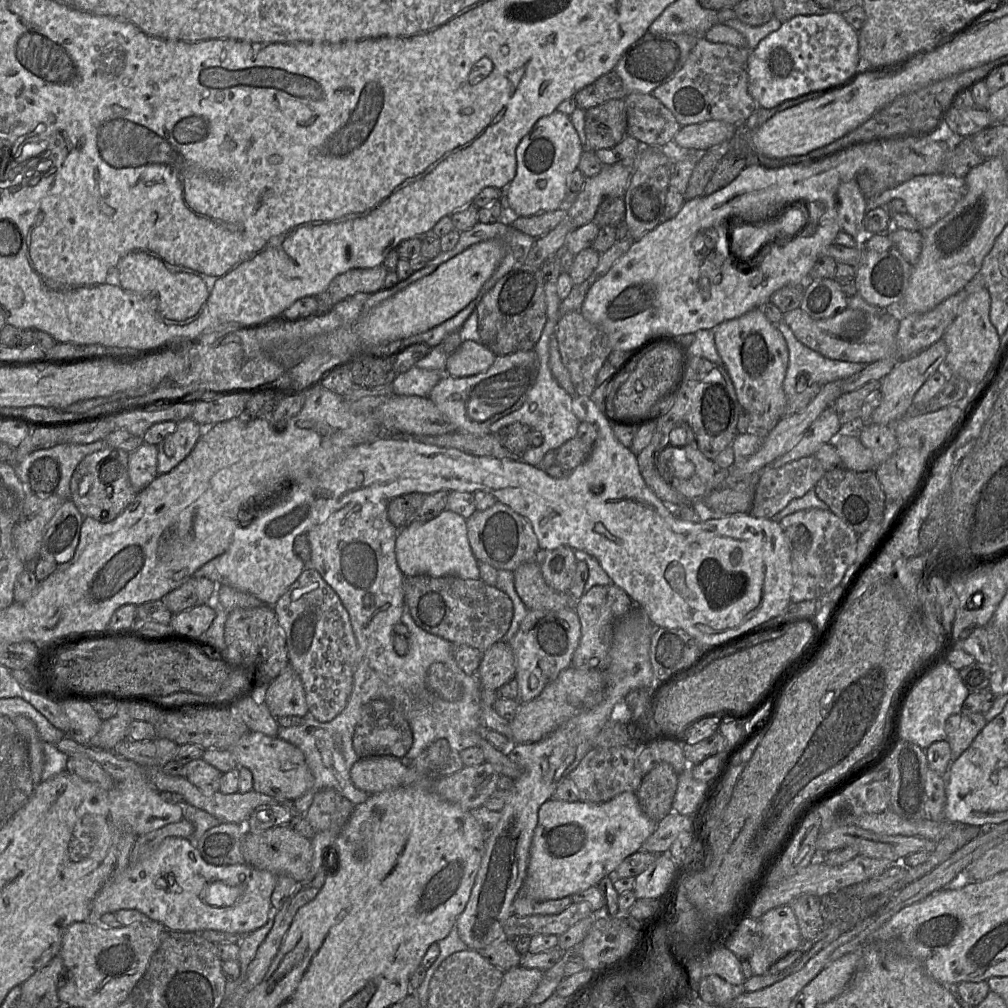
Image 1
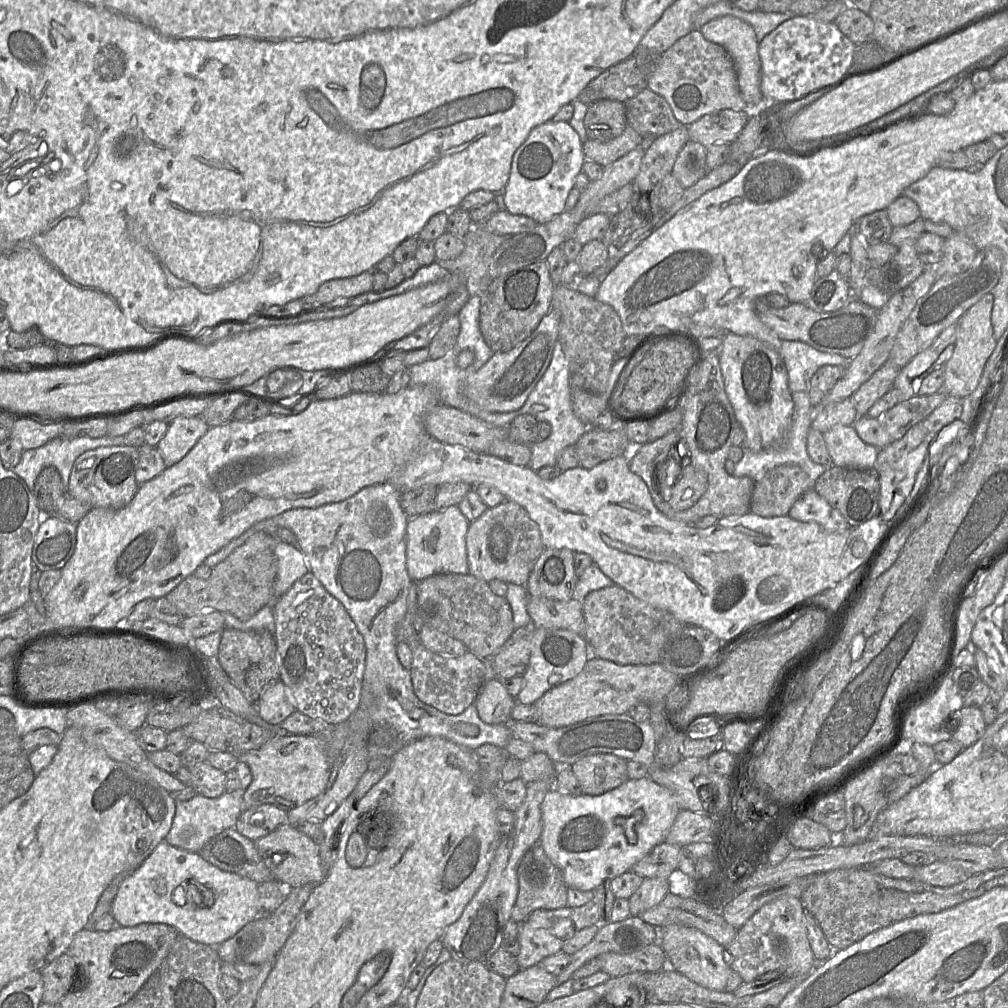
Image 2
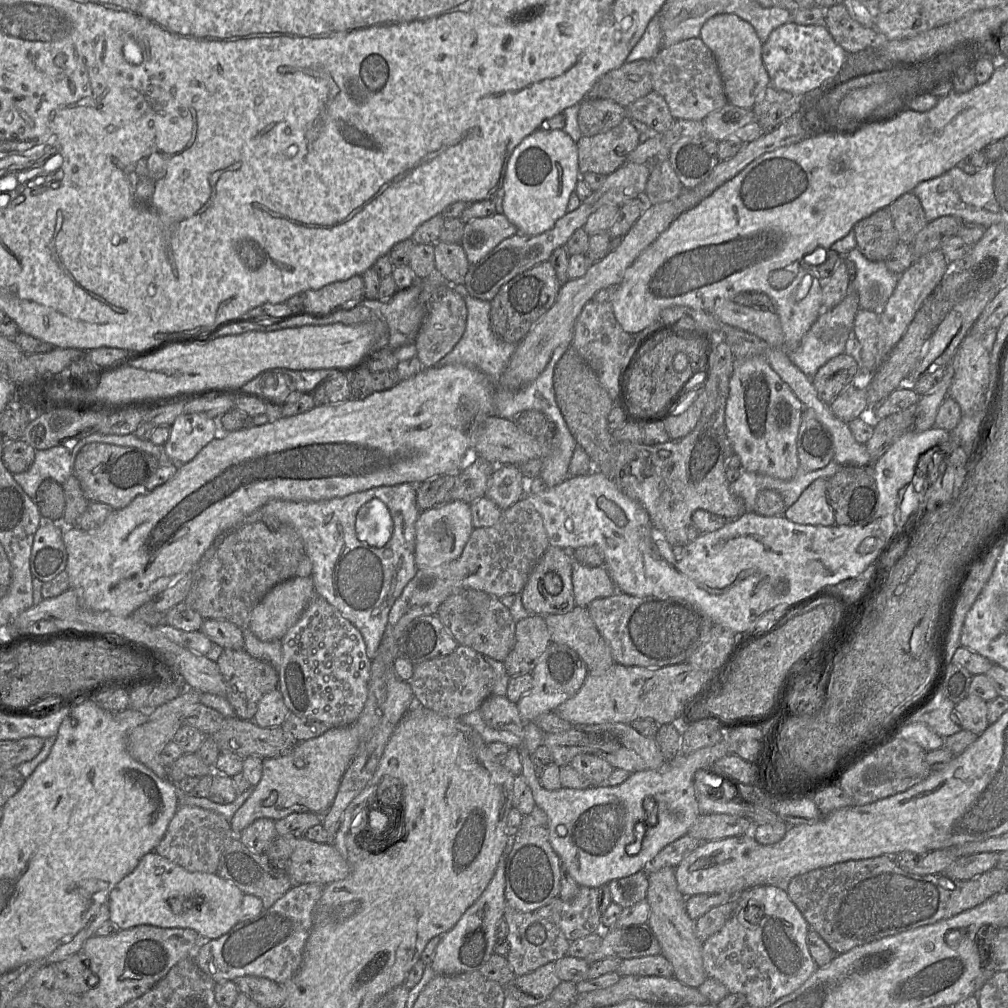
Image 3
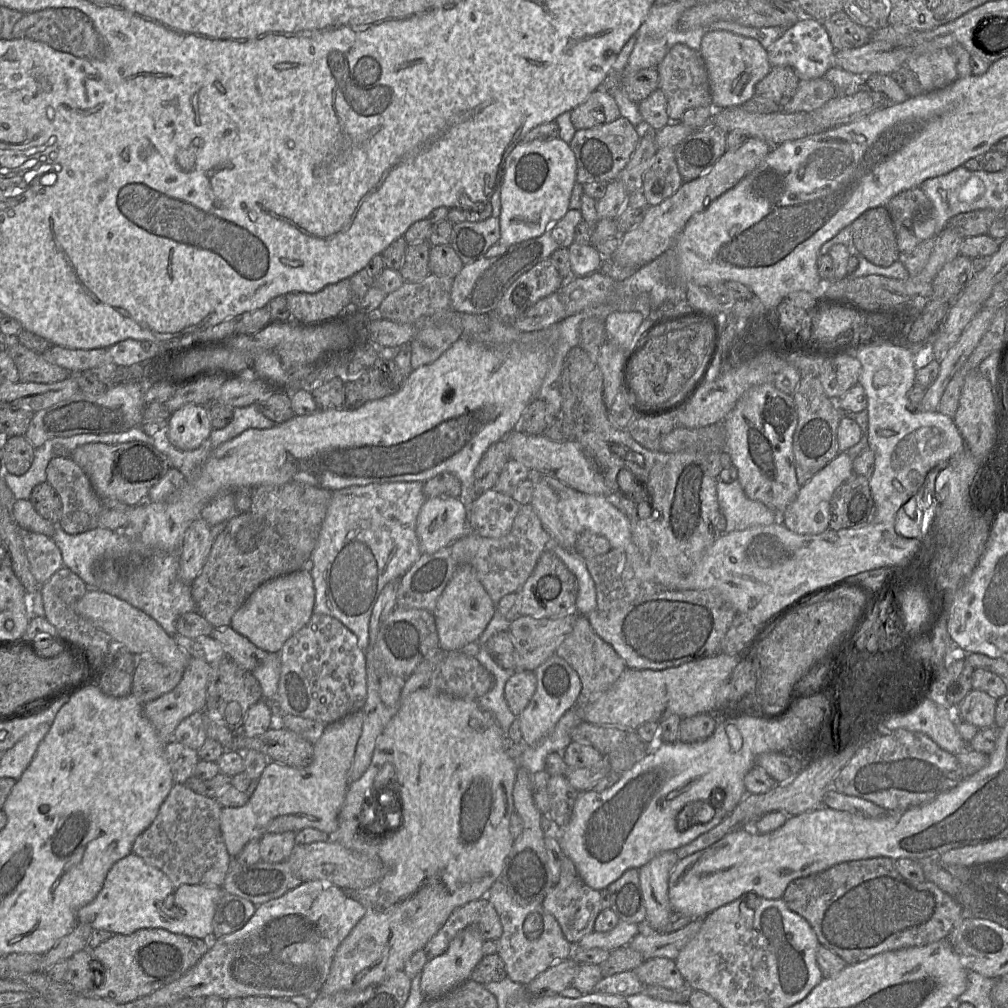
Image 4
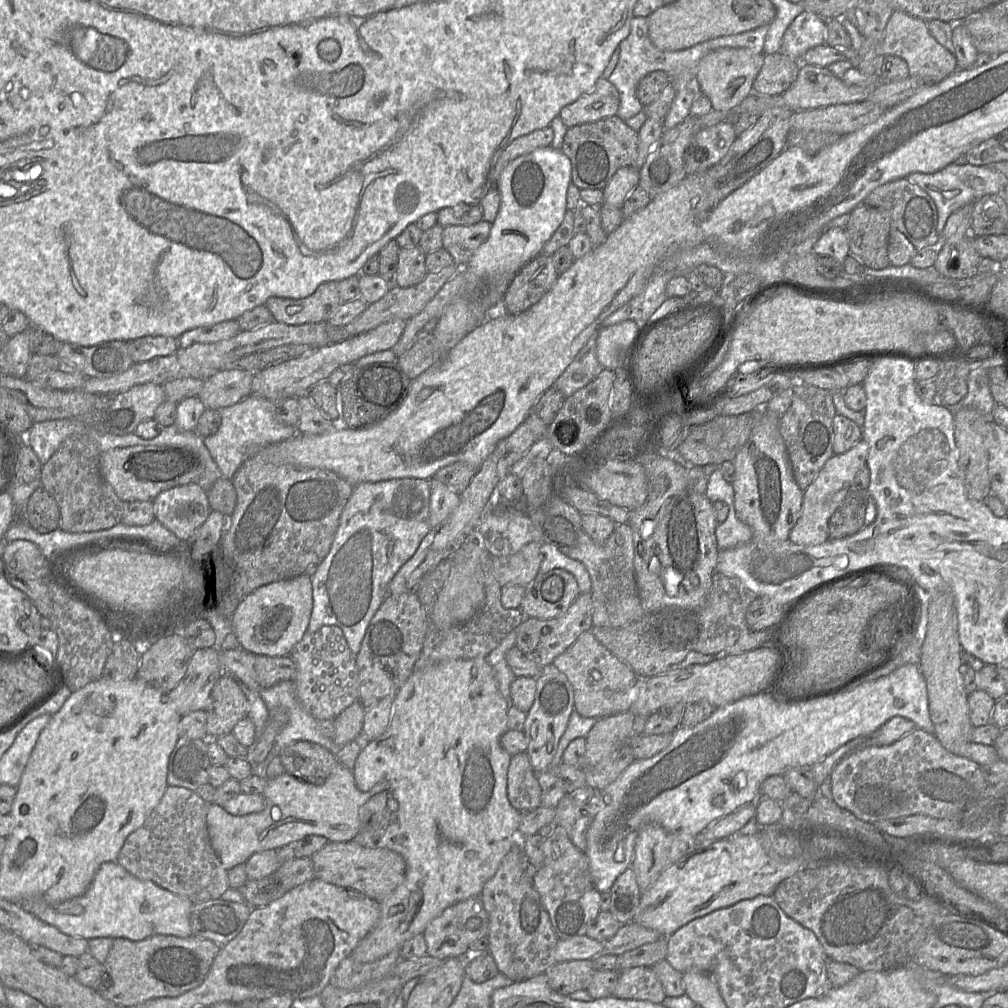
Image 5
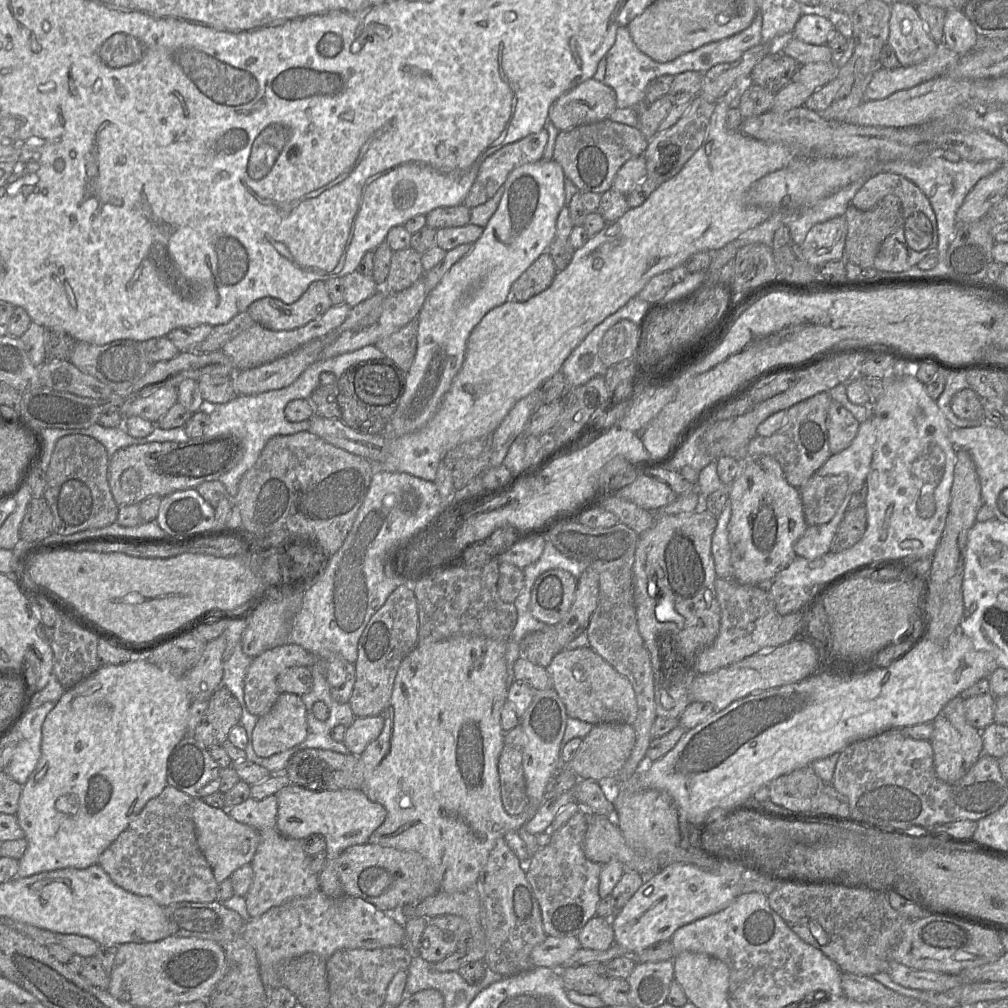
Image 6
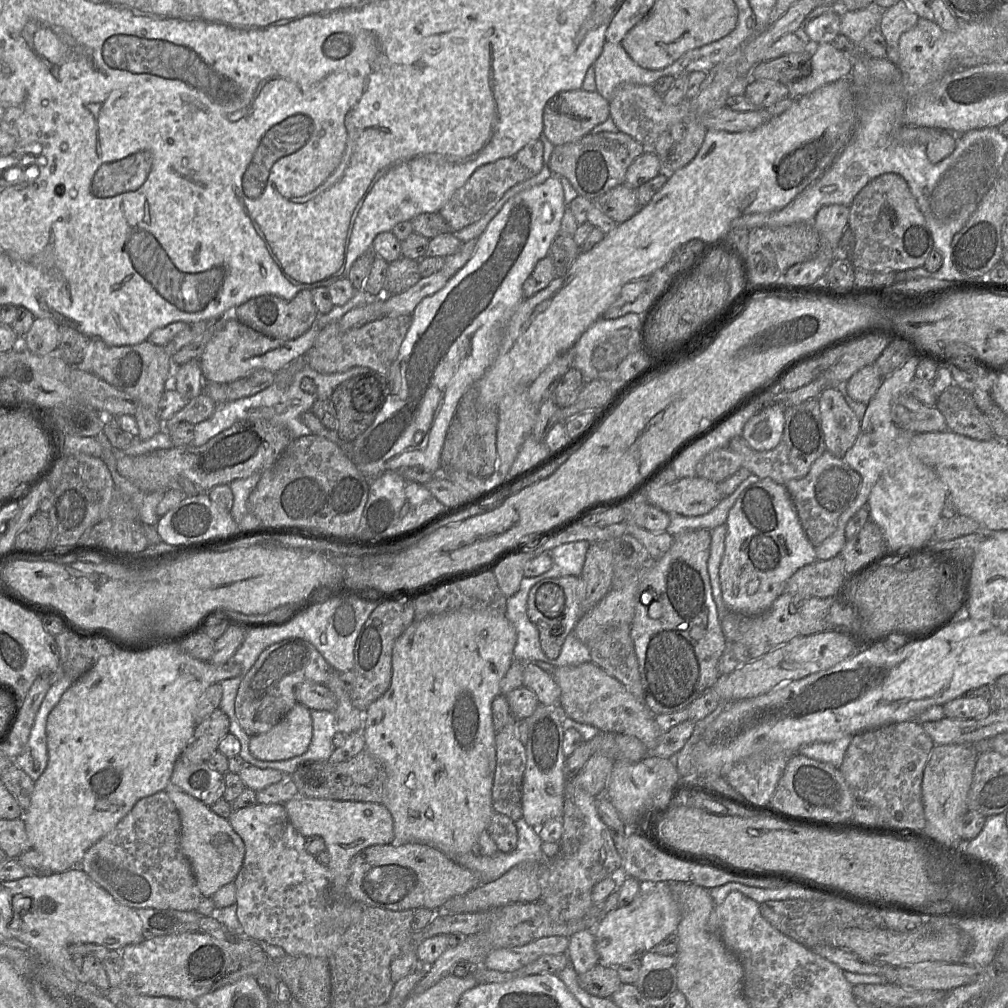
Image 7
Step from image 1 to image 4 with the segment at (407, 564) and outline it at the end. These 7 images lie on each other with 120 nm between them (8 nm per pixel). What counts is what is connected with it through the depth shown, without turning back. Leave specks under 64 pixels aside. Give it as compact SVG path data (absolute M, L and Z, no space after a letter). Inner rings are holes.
M460 498L426 499L416 522L422 554L432 554L467 534L466 509Z

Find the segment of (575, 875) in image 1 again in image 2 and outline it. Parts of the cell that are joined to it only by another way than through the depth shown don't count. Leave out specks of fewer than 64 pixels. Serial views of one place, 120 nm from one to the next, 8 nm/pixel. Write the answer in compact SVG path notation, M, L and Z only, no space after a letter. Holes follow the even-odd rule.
M648 776L628 779L619 787L598 796L571 796L552 788L541 803L543 829L539 843L547 857L561 871L567 887L593 891L605 880L612 880L630 871L635 863L664 842L679 811L674 794Z

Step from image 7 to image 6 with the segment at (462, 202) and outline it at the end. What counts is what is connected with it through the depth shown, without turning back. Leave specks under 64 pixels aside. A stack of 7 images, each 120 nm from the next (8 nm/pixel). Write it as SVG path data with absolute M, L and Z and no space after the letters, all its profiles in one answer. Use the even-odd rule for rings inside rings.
M542 129L538 133L502 147L484 159L462 204L472 209L487 202L515 168L541 160L547 141L548 132Z

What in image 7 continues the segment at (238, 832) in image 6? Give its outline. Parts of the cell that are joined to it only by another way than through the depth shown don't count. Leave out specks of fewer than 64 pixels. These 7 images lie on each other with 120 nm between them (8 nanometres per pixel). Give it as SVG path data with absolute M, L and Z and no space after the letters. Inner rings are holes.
M170 784L166 787L181 820L180 848L189 861L202 897L212 897L222 886L232 882L242 867L245 845L227 819L215 814L209 806Z

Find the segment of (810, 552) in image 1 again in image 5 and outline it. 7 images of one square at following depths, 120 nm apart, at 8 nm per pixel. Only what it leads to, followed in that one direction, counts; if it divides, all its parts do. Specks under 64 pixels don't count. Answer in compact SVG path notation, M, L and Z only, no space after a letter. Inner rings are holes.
M862 438L843 454L830 457L813 482L803 491L801 514L790 531L789 540L797 545L815 546L829 539L829 520L847 496L858 471L867 463L869 445Z

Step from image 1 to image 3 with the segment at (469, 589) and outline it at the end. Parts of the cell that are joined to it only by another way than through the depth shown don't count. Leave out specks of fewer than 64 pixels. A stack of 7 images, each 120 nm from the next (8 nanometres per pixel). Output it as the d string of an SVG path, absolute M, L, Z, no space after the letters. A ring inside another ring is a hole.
M463 590L449 596L439 607L436 616L449 633L461 646L470 647L483 656L498 662L504 662L515 644L515 626L510 610L500 600L490 594L478 590ZM476 611L480 620L470 624L464 618L464 612Z

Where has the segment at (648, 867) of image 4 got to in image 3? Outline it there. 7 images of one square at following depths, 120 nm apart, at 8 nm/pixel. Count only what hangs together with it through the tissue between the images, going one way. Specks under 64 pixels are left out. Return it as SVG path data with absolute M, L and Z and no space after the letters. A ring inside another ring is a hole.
M665 867L648 875L648 889L645 899L650 907L647 923L657 938L662 955L673 967L673 977L679 982L698 988L708 978L703 966L703 943L695 934L695 921L686 911L685 902L689 897L683 896L677 887L675 868Z

